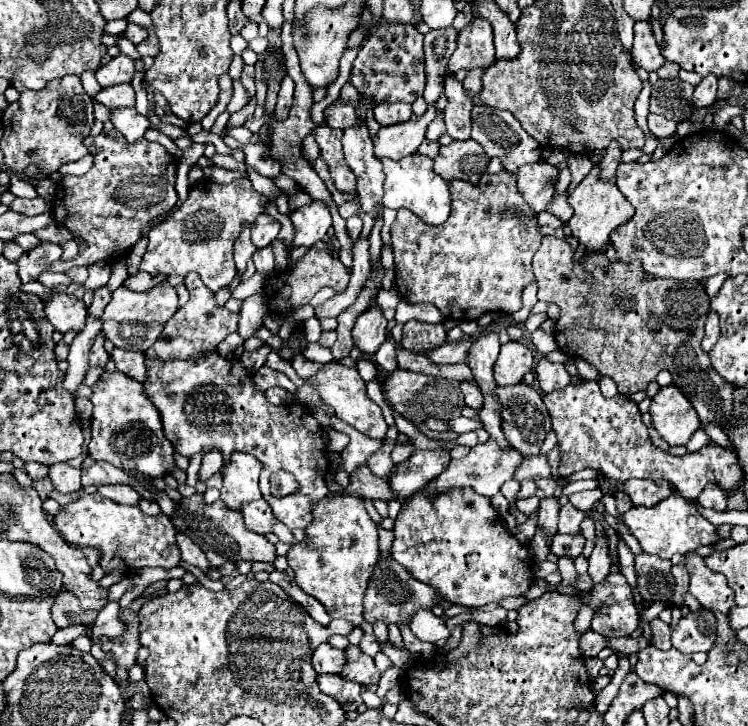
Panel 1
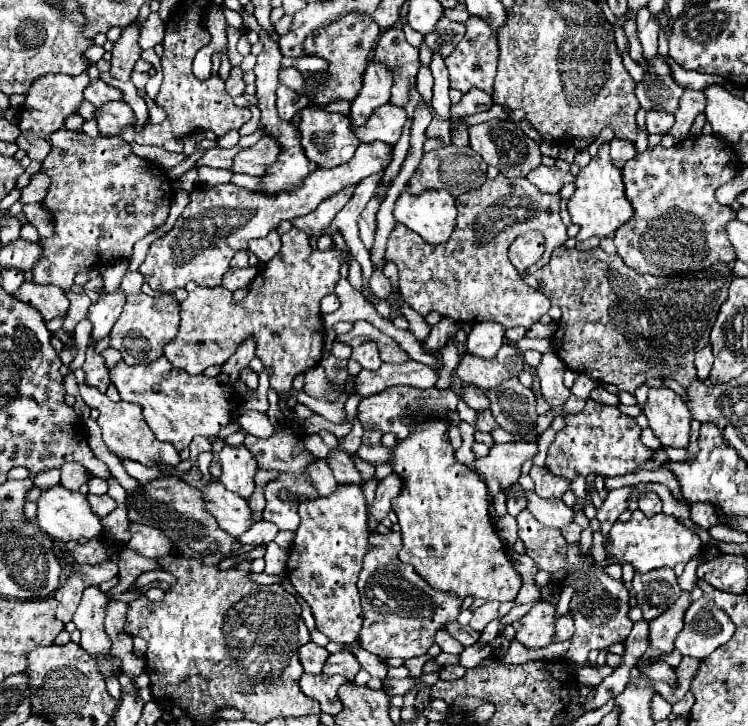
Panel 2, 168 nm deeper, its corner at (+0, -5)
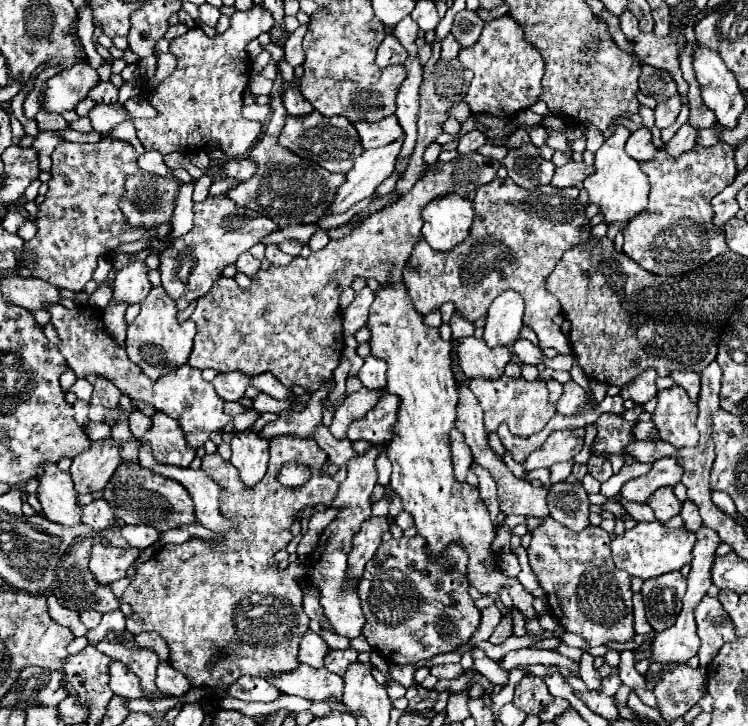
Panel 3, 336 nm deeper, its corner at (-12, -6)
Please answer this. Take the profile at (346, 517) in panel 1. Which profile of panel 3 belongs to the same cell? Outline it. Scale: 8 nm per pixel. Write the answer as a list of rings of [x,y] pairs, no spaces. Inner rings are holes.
[[[378,445],[370,449],[368,453],[360,455],[360,459],[352,459],[352,463],[348,463],[348,477],[344,483],[340,483],[340,489],[332,505],[328,507],[328,509],[338,509],[336,519],[322,531],[316,549],[304,557],[306,577],[310,585],[316,587],[320,593],[320,605],[324,609],[324,615],[332,623],[332,631],[348,639],[356,639],[358,635],[362,635],[362,627],[366,623],[360,607],[360,597],[358,597],[360,577],[348,577],[348,553],[352,551],[352,539],[356,531],[360,531],[360,525],[372,515],[370,495],[378,479],[374,459],[380,455],[380,451],[382,447]]]

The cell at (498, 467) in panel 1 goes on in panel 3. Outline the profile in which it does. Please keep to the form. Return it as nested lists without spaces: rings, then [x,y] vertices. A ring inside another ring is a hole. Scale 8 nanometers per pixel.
[[[568,429],[554,431],[554,433],[550,433],[550,437],[546,439],[546,443],[540,449],[532,451],[522,461],[522,467],[526,473],[530,473],[538,467],[552,467],[554,463],[560,463],[560,461],[572,461],[574,455],[582,447],[584,447],[584,441],[572,437]]]

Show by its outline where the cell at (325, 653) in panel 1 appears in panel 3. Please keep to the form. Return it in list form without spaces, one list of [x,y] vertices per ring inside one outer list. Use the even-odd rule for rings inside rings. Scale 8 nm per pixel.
[[[308,631],[308,635],[304,635],[304,639],[300,641],[300,663],[320,669],[324,667],[324,659],[328,653],[330,653],[330,647],[314,631]]]

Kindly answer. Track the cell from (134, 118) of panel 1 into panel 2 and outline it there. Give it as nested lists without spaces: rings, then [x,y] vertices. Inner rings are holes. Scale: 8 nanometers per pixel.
[[[108,102],[100,108],[96,108],[94,116],[96,116],[96,122],[98,122],[98,130],[104,136],[112,136],[120,128],[130,126],[136,120],[132,108],[126,102]]]

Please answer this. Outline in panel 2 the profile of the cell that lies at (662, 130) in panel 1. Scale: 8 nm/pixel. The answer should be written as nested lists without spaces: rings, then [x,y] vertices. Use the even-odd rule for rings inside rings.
[[[646,112],[648,134],[666,134],[674,124],[674,114],[668,112]]]

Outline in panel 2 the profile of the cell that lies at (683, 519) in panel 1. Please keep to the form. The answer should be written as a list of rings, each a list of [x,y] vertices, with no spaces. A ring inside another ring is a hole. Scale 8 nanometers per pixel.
[[[636,510],[632,512],[632,518],[628,522],[616,522],[612,526],[612,530],[608,532],[608,540],[604,540],[604,546],[608,546],[608,560],[604,562],[604,566],[632,564],[636,572],[650,572],[664,566],[674,568],[676,564],[686,564],[700,552],[702,542],[694,530],[678,524],[674,516],[660,512],[654,518],[646,518],[640,510]]]

